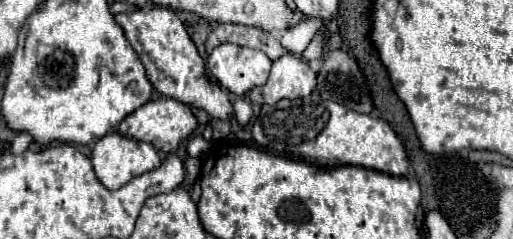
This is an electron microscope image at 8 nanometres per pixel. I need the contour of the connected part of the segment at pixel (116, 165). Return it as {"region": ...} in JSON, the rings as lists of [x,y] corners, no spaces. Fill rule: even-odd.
{"region":[[[116,132],[106,134],[104,138],[100,138],[92,150],[92,166],[94,172],[98,176],[98,180],[108,188],[108,190],[118,190],[120,186],[124,186],[126,182],[130,182],[136,176],[142,176],[154,168],[160,166],[160,156],[158,150],[148,144],[148,142],[136,142],[136,140],[128,140]]]}

